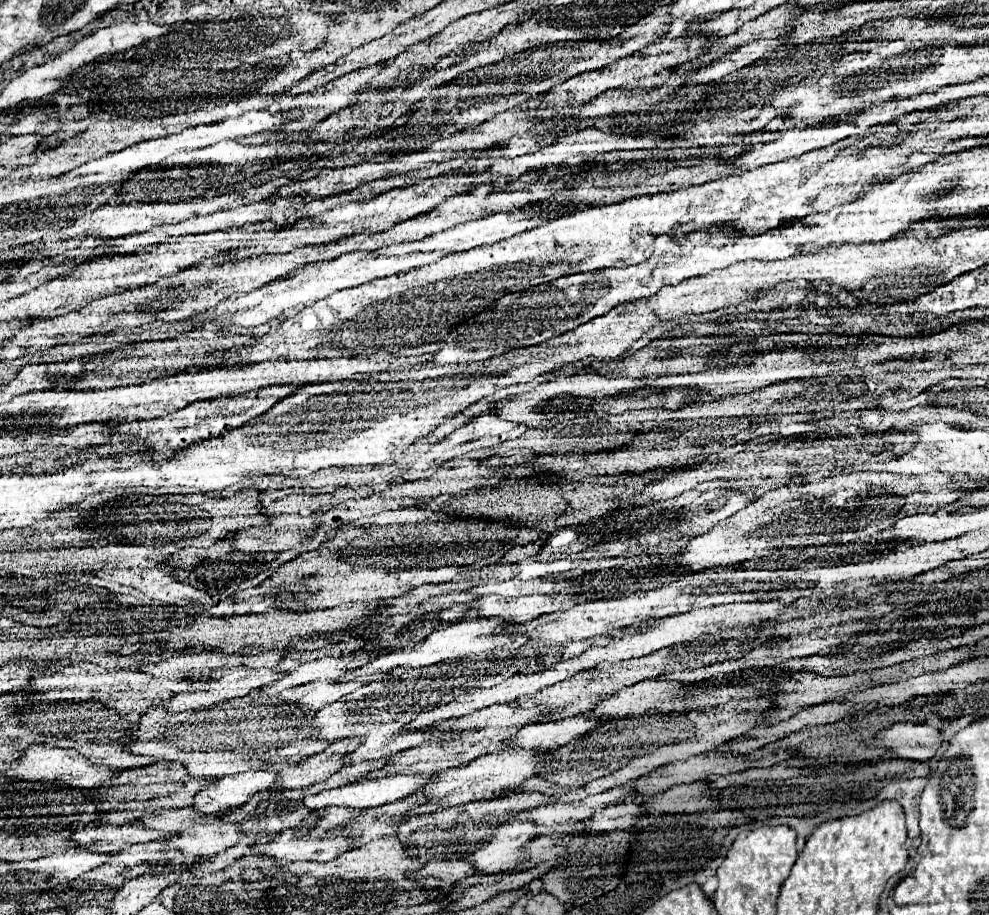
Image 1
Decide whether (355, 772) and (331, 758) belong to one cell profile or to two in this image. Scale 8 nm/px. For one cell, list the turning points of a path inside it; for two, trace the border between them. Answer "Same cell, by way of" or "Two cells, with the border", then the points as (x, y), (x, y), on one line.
Two cells, with the border (304, 791), (312, 785), (328, 780), (346, 765)

